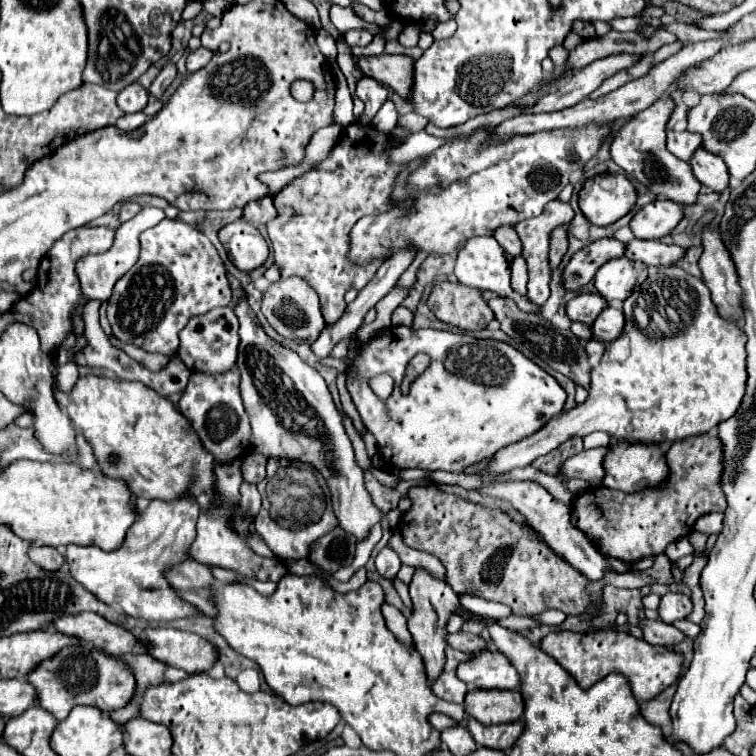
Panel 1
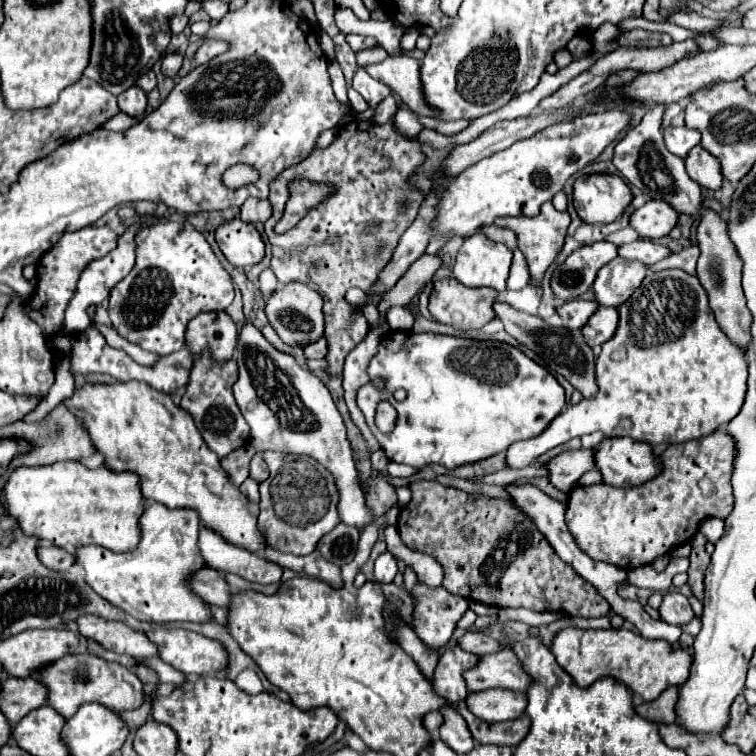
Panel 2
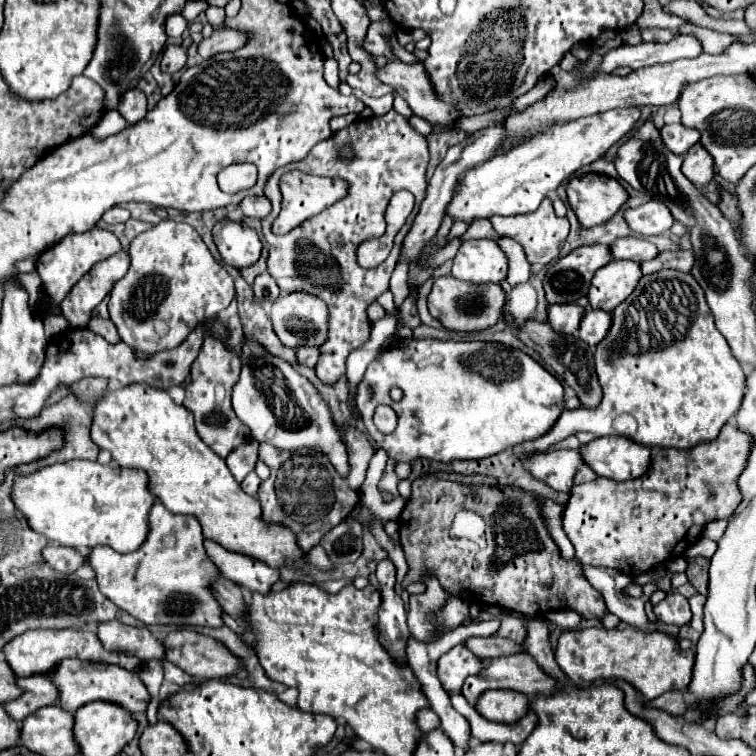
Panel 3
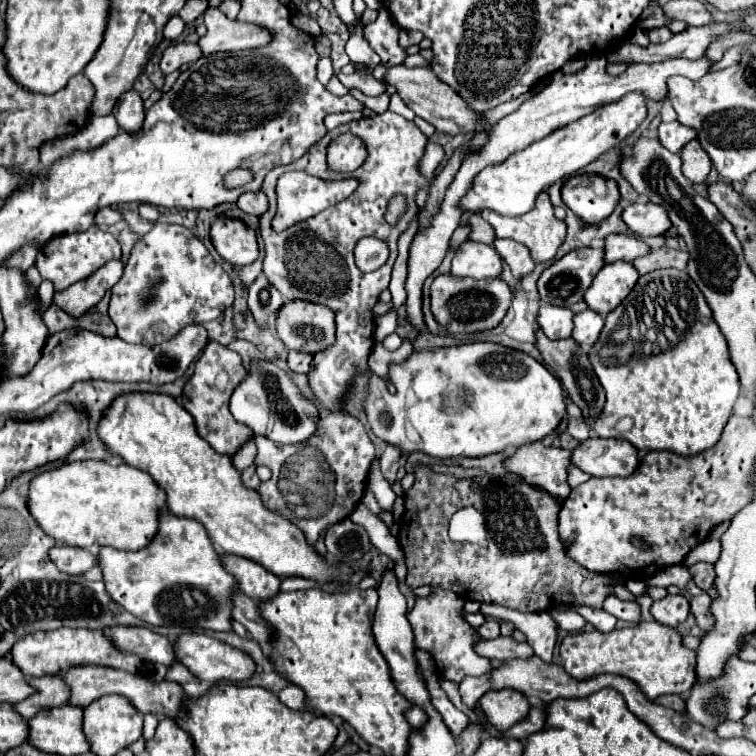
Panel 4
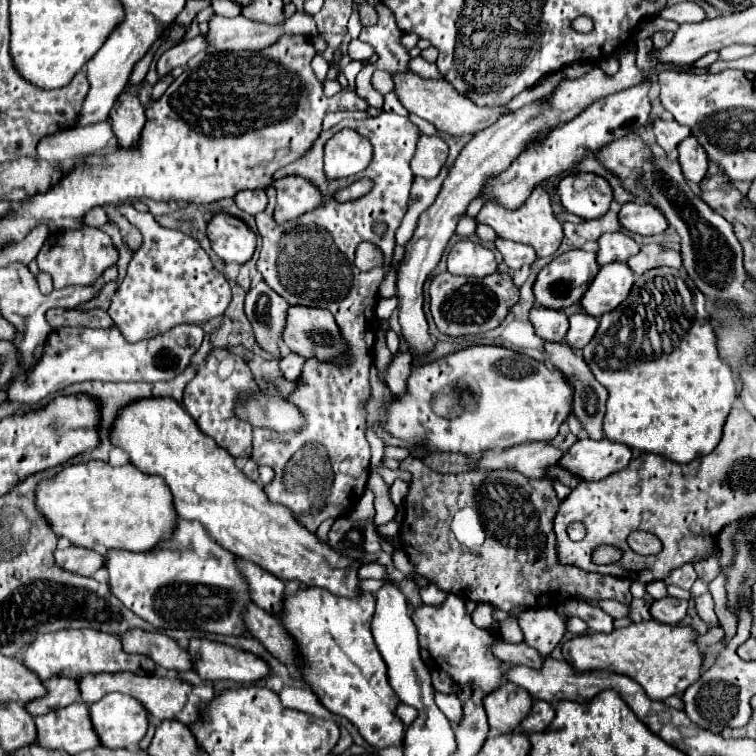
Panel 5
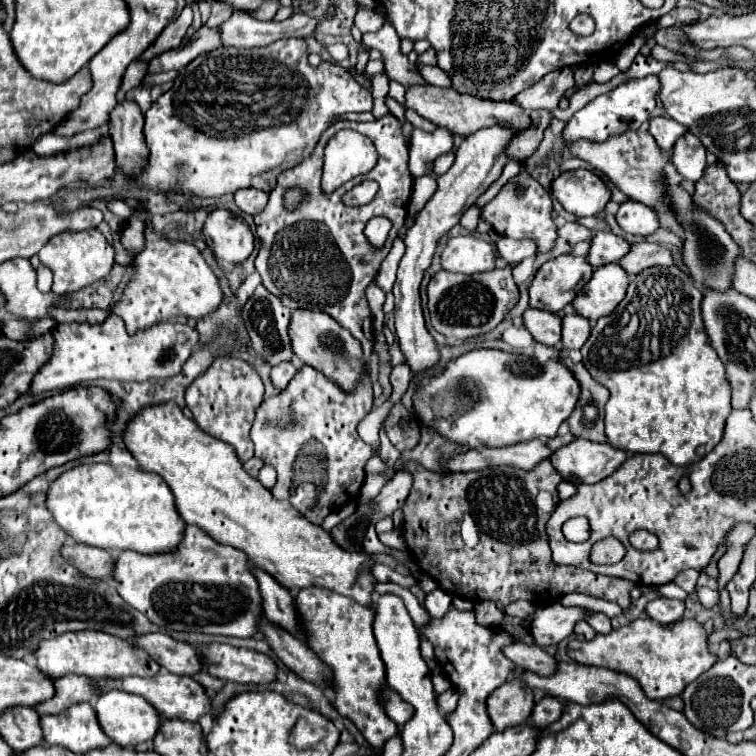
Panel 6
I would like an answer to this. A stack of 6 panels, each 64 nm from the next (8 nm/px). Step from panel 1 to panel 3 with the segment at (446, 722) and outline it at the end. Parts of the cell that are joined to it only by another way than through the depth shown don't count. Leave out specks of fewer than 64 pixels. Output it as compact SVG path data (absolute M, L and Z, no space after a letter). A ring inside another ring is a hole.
M422 708L422 710L416 714L416 724L418 724L418 728L426 734L426 732L430 732L430 730L434 730L434 728L440 726L440 718L438 718L430 708Z

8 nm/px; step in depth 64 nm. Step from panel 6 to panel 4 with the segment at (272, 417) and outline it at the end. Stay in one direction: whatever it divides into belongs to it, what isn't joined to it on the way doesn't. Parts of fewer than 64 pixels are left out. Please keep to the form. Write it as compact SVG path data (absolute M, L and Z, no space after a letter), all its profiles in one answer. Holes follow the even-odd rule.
M384 112L384 114L376 114L372 118L362 118L362 120L352 120L348 124L340 124L338 128L334 128L332 132L328 132L320 142L316 142L300 160L292 162L292 164L286 164L286 166L278 166L274 168L272 172L268 172L266 180L264 180L264 194L268 196L270 200L270 208L268 212L264 212L260 216L260 236L264 240L264 262L262 262L262 270L266 274L266 278L270 280L270 284L286 298L286 300L304 300L304 302L316 302L316 304L324 304L328 306L334 314L336 314L336 344L332 348L328 348L326 356L314 356L312 358L312 364L310 364L310 370L308 370L308 384L314 392L314 398L320 402L318 404L318 426L316 426L316 432L314 436L310 436L308 440L304 442L298 442L298 444L284 444L284 446L274 446L274 442L266 436L254 436L256 440L256 460L254 464L256 466L268 466L272 470L272 478L268 482L262 482L258 492L264 500L264 504L270 508L270 510L278 510L282 512L288 520L292 520L308 538L310 544L314 544L318 540L318 534L322 528L328 528L340 520L344 520L354 508L356 504L362 500L364 492L366 492L366 480L368 480L368 468L370 468L370 462L374 458L374 444L370 440L370 436L366 434L366 428L364 424L350 416L348 412L344 412L344 404L346 404L346 396L350 394L350 388L354 384L354 378L362 376L364 372L368 372L368 356L372 352L372 346L374 346L374 304L378 302L378 296L382 290L388 288L388 282L390 282L390 272L392 272L392 264L398 256L398 248L396 248L396 240L400 236L402 230L406 230L408 222L414 218L416 214L416 204L414 204L414 194L420 186L428 184L416 164L420 160L420 156L424 154L424 144L428 142L428 138L418 130L418 126L414 122L408 122L404 116L398 116L394 112ZM342 132L352 132L356 136L360 136L368 148L368 156L365 163L354 172L354 174L338 174L338 172L332 172L328 170L326 166L326 146L330 144L330 140L334 140L336 136L340 136ZM290 170L302 170L306 174L312 174L312 176L318 176L326 182L334 182L338 180L340 176L342 178L355 178L360 182L360 188L356 188L354 192L354 200L344 200L344 202L338 202L334 204L332 208L312 216L312 218L306 218L302 220L300 224L294 224L290 226L288 230L282 230L282 232L276 232L272 228L272 216L276 212L276 194L274 194L274 186L276 186L276 180L280 174L284 172L290 172ZM396 194L402 194L408 198L406 202L406 212L400 216L398 224L396 226L390 226L386 220L384 220L384 214L388 210L388 204L392 200L392 196ZM364 236L372 236L372 238L378 238L382 242L388 244L388 250L390 250L390 258L386 260L384 266L380 266L378 270L370 272L370 274L364 274L356 268L354 264L354 246L360 238Z

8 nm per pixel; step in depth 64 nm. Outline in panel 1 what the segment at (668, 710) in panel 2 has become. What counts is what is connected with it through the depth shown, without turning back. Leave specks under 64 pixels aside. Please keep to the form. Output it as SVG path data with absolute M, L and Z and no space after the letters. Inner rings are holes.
M676 684L668 686L662 694L658 694L656 698L648 700L648 702L640 702L640 714L650 722L662 728L662 732L666 736L672 734L672 720L670 720L670 704L672 704L672 696L676 692Z

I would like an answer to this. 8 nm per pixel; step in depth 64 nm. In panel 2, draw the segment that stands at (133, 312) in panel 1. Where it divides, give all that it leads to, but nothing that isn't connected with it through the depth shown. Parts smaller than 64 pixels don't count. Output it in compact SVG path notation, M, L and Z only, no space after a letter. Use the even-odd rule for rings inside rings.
M158 222L136 234L136 264L110 292L108 314L122 338L166 356L184 346L188 322L200 312L216 312L234 300L230 274L210 250L206 238L188 222Z

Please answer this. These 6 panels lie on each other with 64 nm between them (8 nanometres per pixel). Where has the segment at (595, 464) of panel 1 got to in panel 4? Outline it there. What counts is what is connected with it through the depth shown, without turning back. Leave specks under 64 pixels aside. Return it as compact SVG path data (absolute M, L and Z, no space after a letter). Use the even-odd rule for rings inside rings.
M532 442L514 450L502 460L502 466L508 472L518 474L528 484L536 484L546 488L550 494L558 498L568 496L566 484L566 464L570 462L570 452L546 446L544 442Z

